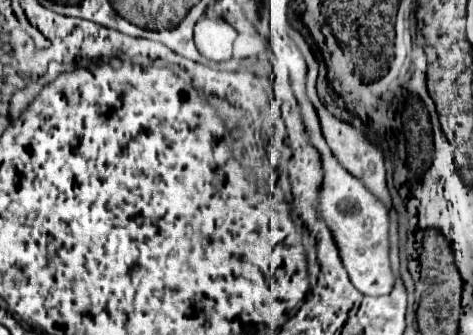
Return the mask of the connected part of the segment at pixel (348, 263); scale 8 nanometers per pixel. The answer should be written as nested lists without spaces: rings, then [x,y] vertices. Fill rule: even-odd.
[[[287,35],[285,39],[281,39],[281,43],[273,43],[273,51],[291,69],[293,91],[301,105],[305,131],[307,131],[311,143],[321,151],[321,159],[323,159],[323,167],[325,167],[325,181],[323,181],[321,197],[319,197],[319,213],[327,221],[327,225],[335,237],[335,243],[339,247],[339,253],[341,253],[343,265],[349,273],[349,279],[363,295],[371,295],[371,297],[389,295],[393,289],[393,283],[395,283],[395,275],[393,275],[391,263],[389,263],[389,247],[391,247],[391,243],[389,243],[389,209],[383,205],[383,201],[379,197],[375,197],[363,185],[361,179],[357,179],[347,169],[343,169],[341,163],[331,155],[331,149],[325,143],[325,137],[321,133],[319,115],[305,91],[307,63],[305,63],[303,53],[295,45],[295,41]]]

